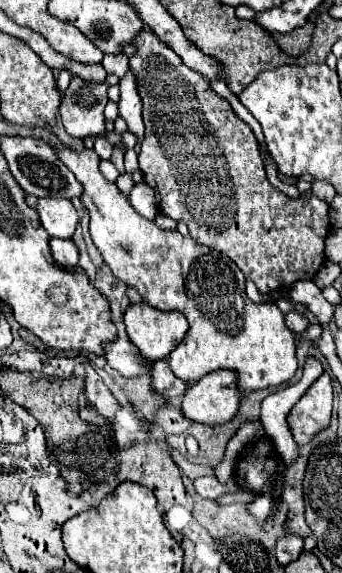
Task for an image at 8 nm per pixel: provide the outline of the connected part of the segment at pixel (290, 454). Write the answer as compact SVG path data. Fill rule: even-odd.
M309 357L299 383L289 385L285 389L277 389L261 401L261 425L265 429L265 435L275 441L275 447L277 447L281 459L285 461L285 465L293 463L299 457L299 447L289 431L285 417L323 371L325 369L323 369L321 361L317 361L315 357Z

